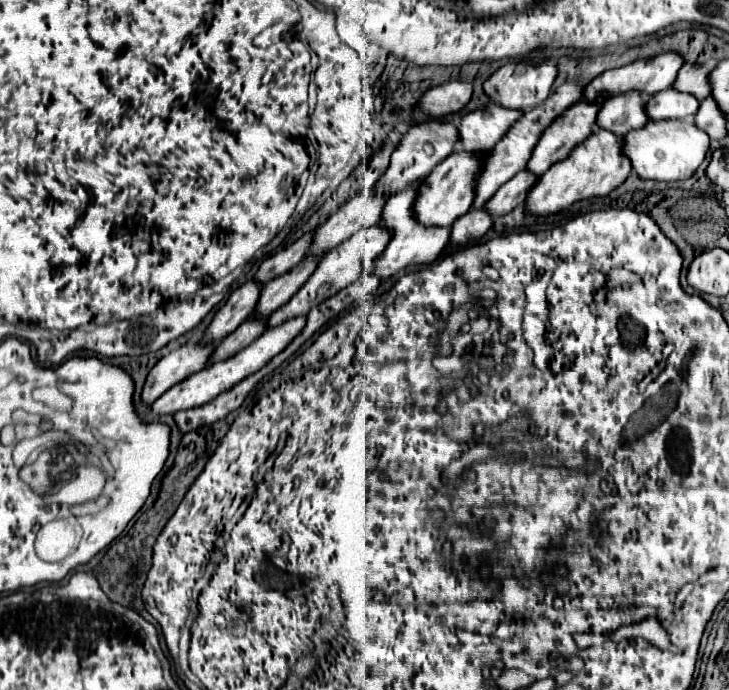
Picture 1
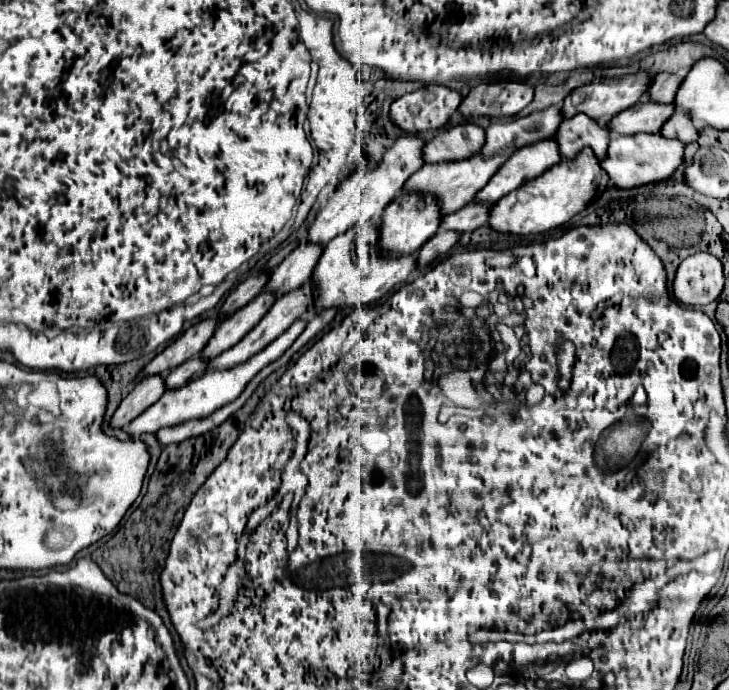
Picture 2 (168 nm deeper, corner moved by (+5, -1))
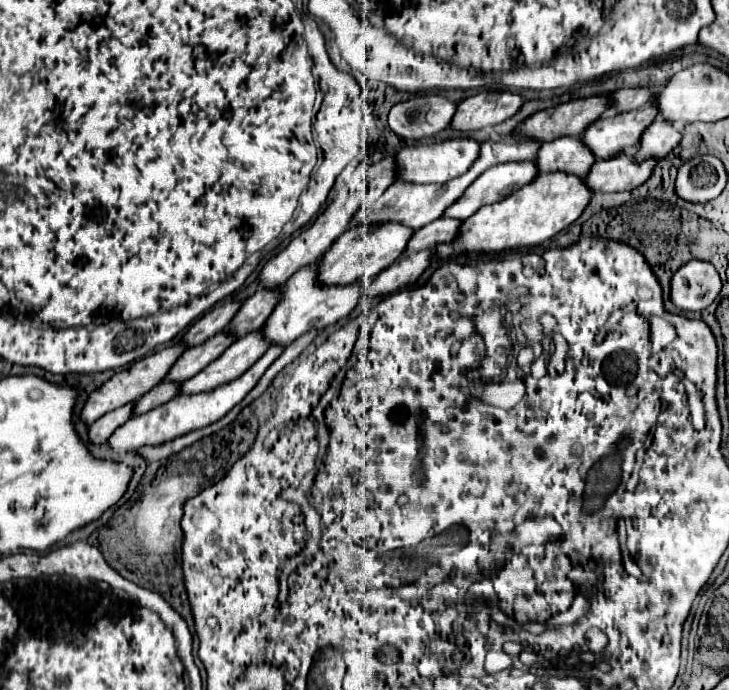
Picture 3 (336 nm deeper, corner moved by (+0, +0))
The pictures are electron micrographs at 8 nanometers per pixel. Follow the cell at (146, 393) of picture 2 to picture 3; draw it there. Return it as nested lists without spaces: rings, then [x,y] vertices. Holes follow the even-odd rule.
[[[131,402],[125,404],[125,406],[121,406],[121,408],[117,408],[117,410],[113,410],[113,412],[109,412],[109,414],[105,414],[101,420],[97,420],[97,422],[91,424],[91,428],[89,428],[89,440],[91,440],[93,444],[103,444],[103,442],[107,442],[109,436],[111,436],[121,424],[125,424],[131,416],[133,416],[133,404],[131,404]]]

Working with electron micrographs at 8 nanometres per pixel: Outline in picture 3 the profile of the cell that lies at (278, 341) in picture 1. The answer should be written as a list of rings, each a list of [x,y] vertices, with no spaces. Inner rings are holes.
[[[271,346],[265,356],[261,356],[243,376],[231,380],[229,384],[221,384],[219,388],[213,388],[209,392],[199,392],[199,394],[179,394],[177,398],[173,398],[173,402],[167,402],[165,406],[157,406],[153,410],[149,410],[149,414],[139,414],[133,416],[131,420],[127,420],[123,426],[119,426],[113,436],[107,440],[107,444],[113,450],[137,450],[141,446],[147,444],[161,444],[167,440],[173,440],[177,436],[183,436],[187,432],[205,428],[217,420],[221,420],[235,404],[239,404],[259,382],[259,378],[265,374],[265,370],[273,364],[275,358],[281,356],[283,350],[277,350],[277,346]]]

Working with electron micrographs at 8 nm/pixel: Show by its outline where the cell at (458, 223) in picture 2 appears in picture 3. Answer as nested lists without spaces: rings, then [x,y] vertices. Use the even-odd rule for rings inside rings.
[[[439,218],[437,222],[423,226],[409,240],[405,254],[413,254],[413,252],[419,252],[433,244],[447,244],[447,242],[455,240],[461,224],[463,224],[463,220],[457,220],[457,218]]]

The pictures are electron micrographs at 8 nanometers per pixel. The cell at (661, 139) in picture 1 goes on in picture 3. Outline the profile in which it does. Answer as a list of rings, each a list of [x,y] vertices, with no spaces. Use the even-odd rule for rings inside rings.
[[[617,154],[607,160],[601,158],[591,166],[585,182],[593,192],[603,192],[603,194],[633,190],[649,180],[657,162],[659,160],[649,158],[637,164],[635,158],[629,154]]]

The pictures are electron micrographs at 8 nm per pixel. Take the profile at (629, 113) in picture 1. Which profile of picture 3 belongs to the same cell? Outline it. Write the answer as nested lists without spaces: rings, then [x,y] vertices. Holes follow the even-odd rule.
[[[557,138],[553,142],[545,142],[537,154],[539,172],[563,170],[585,178],[593,162],[593,152],[585,142],[581,142],[581,138]]]

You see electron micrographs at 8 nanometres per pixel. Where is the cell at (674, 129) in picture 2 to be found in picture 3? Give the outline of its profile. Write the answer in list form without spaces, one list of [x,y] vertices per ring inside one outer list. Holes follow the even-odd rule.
[[[661,116],[643,132],[639,150],[635,154],[637,162],[643,162],[645,158],[665,158],[679,142],[683,134],[669,122],[665,122]]]

